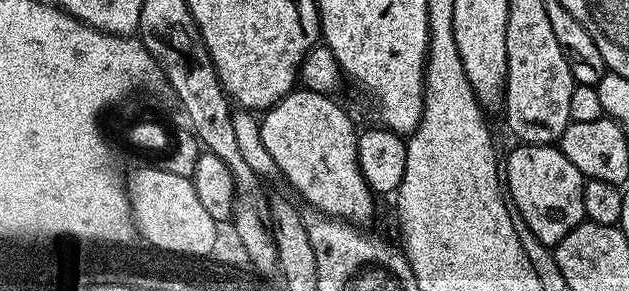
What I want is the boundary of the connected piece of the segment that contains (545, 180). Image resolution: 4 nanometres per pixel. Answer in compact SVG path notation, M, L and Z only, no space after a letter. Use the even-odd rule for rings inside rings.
M519 144L505 156L505 188L514 211L525 218L529 230L541 243L554 246L565 234L584 223L585 177L557 146L550 144Z

